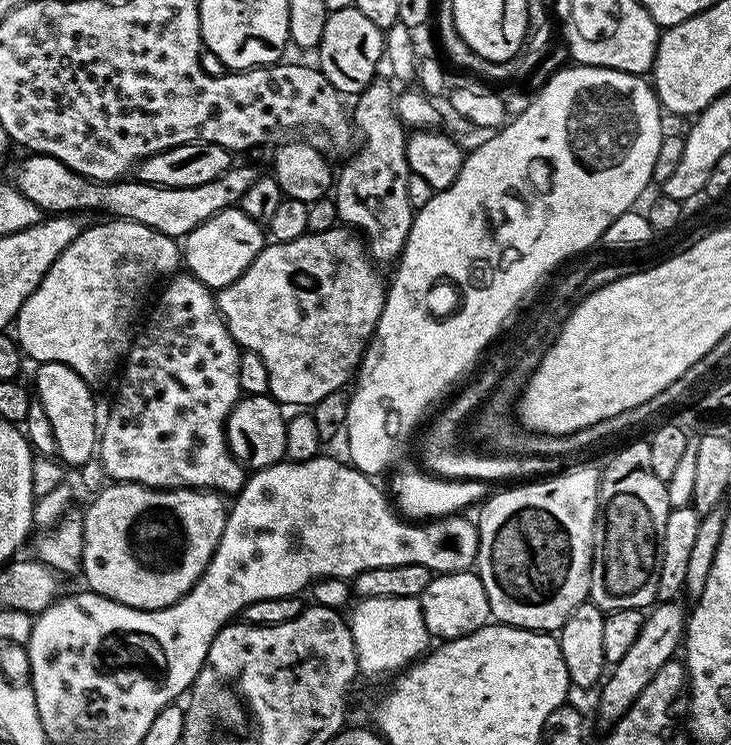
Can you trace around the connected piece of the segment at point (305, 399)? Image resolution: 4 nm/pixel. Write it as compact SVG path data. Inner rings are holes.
M337 226L325 232L308 232L299 236L297 240L291 240L285 244L275 242L269 243L256 255L254 262L238 277L230 286L219 289L215 293L216 305L220 307L220 317L226 322L230 334L235 338L237 344L246 352L258 354L262 362L266 362L266 374L270 374L269 393L273 400L281 406L288 404L300 404L296 406L315 406L319 400L326 398L326 394L334 394L345 387L344 383L355 377L359 367L360 359L368 348L368 343L376 335L378 318L384 309L384 298L386 295L386 280L380 277L379 267L374 263L368 253L368 245L351 227Z

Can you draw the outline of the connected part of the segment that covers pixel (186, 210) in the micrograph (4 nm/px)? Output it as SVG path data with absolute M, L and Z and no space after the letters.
M39 154L25 155L25 160L16 168L14 185L18 192L34 202L44 214L89 214L105 212L103 215L117 220L133 220L142 226L150 226L162 234L173 238L183 238L206 222L214 214L227 208L235 208L242 194L250 190L258 172L248 162L237 163L227 168L214 182L189 188L163 188L153 184L143 184L138 178L118 180L91 180L58 162L58 158Z

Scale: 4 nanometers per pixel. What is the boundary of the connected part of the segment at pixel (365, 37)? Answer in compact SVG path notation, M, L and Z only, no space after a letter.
M355 6L337 12L329 11L318 45L319 52L320 72L339 93L349 92L349 97L355 98L377 79L376 67L385 59L385 33L374 26L374 22L370 22L370 18L366 18L366 14L362 14Z

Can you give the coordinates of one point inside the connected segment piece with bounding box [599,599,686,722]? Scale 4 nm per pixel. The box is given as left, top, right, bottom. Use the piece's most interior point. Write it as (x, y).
(664, 629)

